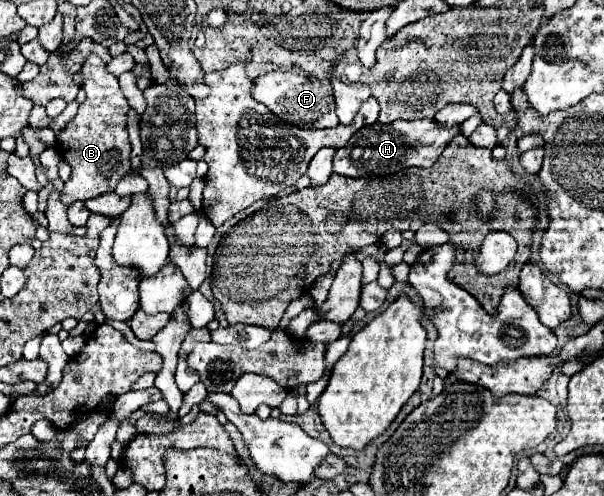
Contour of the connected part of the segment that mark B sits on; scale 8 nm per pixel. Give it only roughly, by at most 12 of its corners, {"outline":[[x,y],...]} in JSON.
{"outline":[[97,55],[87,99],[57,135],[73,169],[61,203],[115,191],[131,171],[129,103]]}

